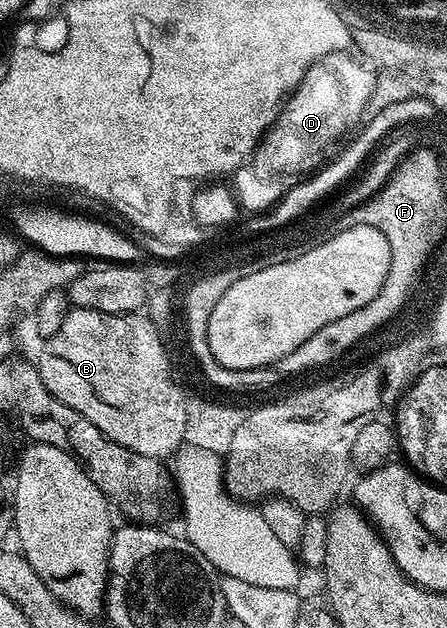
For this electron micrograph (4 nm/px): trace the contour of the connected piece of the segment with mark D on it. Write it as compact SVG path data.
M350 52L330 53L309 66L299 86L279 110L279 118L275 120L277 127L271 127L263 134L254 153L233 174L233 192L242 212L258 215L271 209L291 188L311 177L312 173L332 156L331 148L343 141L339 133L343 133L343 129L347 129L347 125L355 121L355 113L363 109L367 93L371 93L371 73L367 73L367 65L359 69L359 65L355 65L355 55Z

